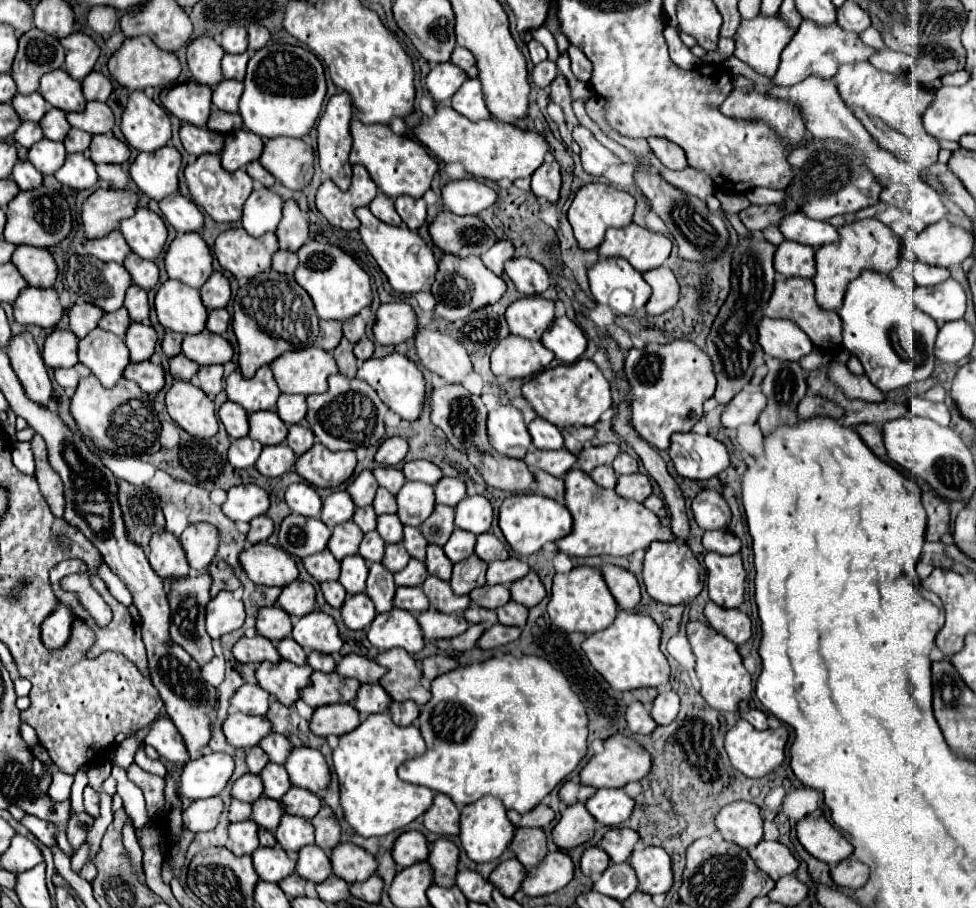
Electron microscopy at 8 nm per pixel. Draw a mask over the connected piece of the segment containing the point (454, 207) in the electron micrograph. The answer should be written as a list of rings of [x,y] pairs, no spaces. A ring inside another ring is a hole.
[[[459,179],[443,187],[443,203],[457,215],[479,215],[497,203],[497,193],[477,179]]]

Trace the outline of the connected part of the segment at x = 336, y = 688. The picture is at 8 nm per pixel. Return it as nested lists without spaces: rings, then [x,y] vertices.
[[[315,671],[311,675],[311,687],[305,687],[301,691],[301,699],[311,707],[331,705],[331,703],[353,703],[359,681],[357,679],[343,679],[339,673],[321,673]]]

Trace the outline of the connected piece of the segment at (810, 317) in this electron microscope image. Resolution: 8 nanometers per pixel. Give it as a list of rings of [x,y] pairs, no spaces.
[[[777,277],[775,291],[771,295],[771,301],[765,309],[765,317],[775,319],[789,319],[797,323],[813,341],[815,347],[819,347],[825,353],[835,353],[841,347],[841,317],[837,311],[825,311],[815,301],[815,285],[813,279],[799,279],[799,277]]]

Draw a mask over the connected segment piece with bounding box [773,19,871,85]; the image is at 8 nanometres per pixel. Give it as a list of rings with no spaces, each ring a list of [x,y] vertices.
[[[803,19],[797,35],[789,41],[789,45],[783,49],[779,71],[773,77],[775,85],[795,85],[811,75],[819,75],[827,79],[827,53],[829,53],[829,79],[839,71],[845,63],[857,63],[857,61],[869,61],[871,47],[867,47],[857,33],[841,29],[837,23],[831,25],[815,25],[815,21]]]

